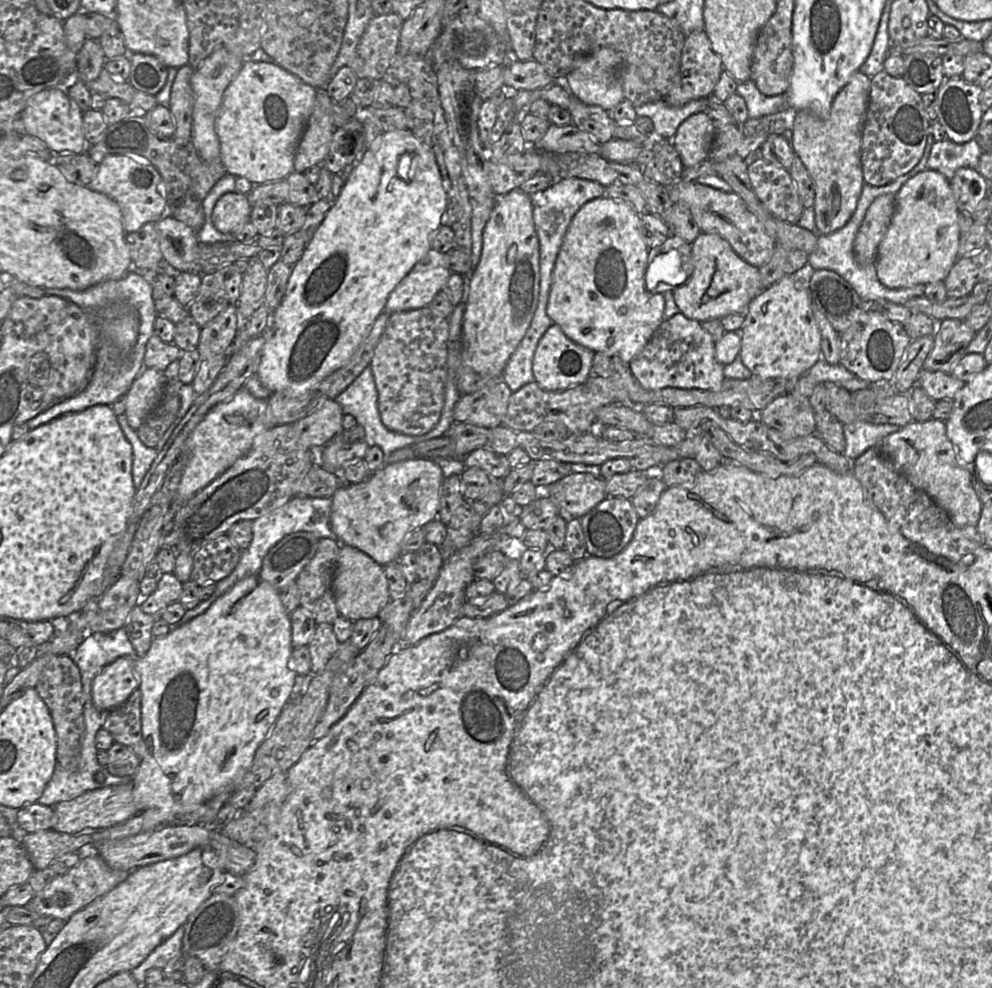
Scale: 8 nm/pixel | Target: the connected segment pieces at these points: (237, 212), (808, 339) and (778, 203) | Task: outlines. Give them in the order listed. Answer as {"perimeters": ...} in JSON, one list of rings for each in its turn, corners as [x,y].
{"perimeters":[[[[236,192],[224,194],[215,204],[212,223],[223,234],[237,234],[250,221],[251,209],[247,195]]],[[[784,276],[750,302],[738,332],[743,364],[761,379],[798,379],[822,358],[821,333],[814,317],[811,293],[809,288],[798,289],[792,276]]],[[[758,158],[748,165],[748,174],[758,199],[771,215],[790,224],[799,222],[804,207],[789,171]]]]}

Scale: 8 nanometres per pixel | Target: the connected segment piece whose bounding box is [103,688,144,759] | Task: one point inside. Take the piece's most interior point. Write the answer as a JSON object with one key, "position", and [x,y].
{"position":[124,722]}

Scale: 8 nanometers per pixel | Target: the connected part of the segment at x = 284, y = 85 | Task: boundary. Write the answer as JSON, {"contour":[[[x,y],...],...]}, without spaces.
{"contour":[[[244,60],[240,71],[223,93],[215,121],[220,161],[226,172],[235,177],[243,177],[254,185],[284,180],[294,172],[297,147],[313,111],[316,91],[316,88],[276,63]]]}

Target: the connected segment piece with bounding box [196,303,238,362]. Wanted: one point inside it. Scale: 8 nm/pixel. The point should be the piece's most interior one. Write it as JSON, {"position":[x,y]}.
{"position":[216,337]}

